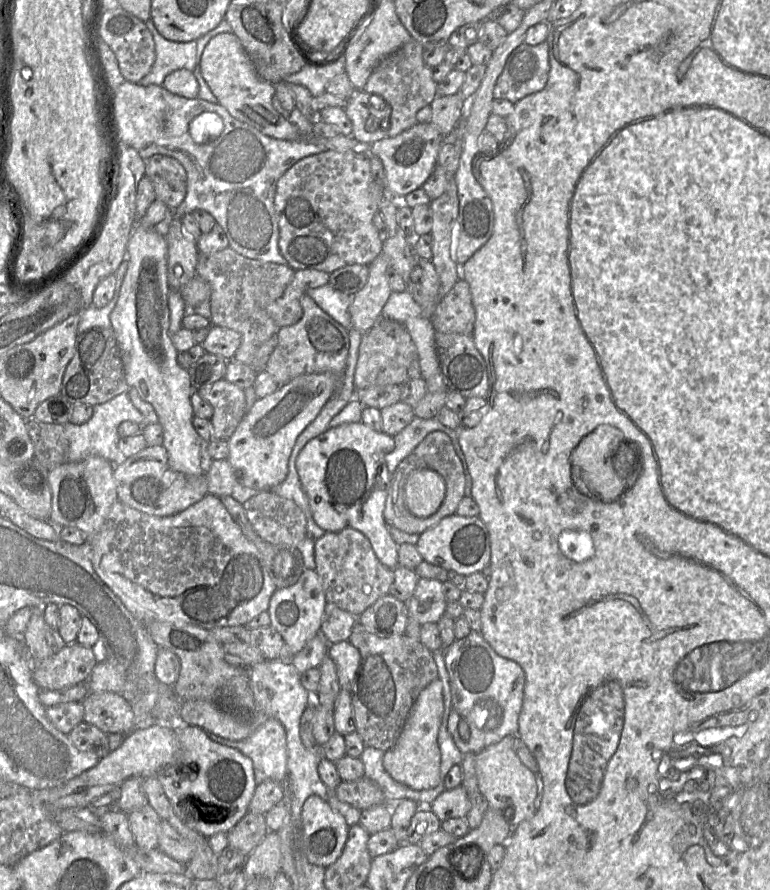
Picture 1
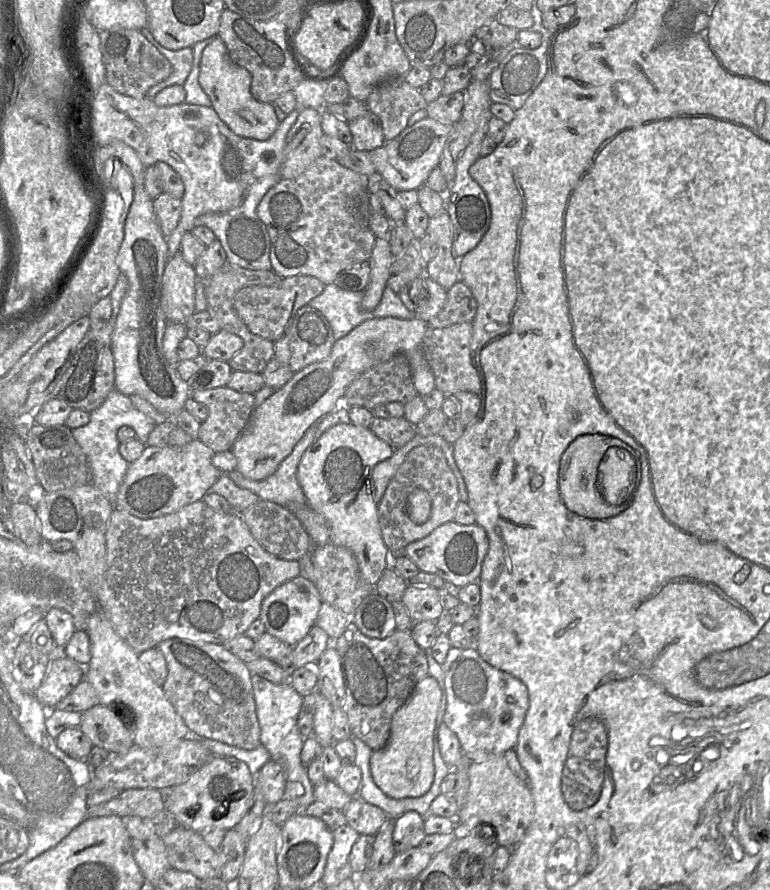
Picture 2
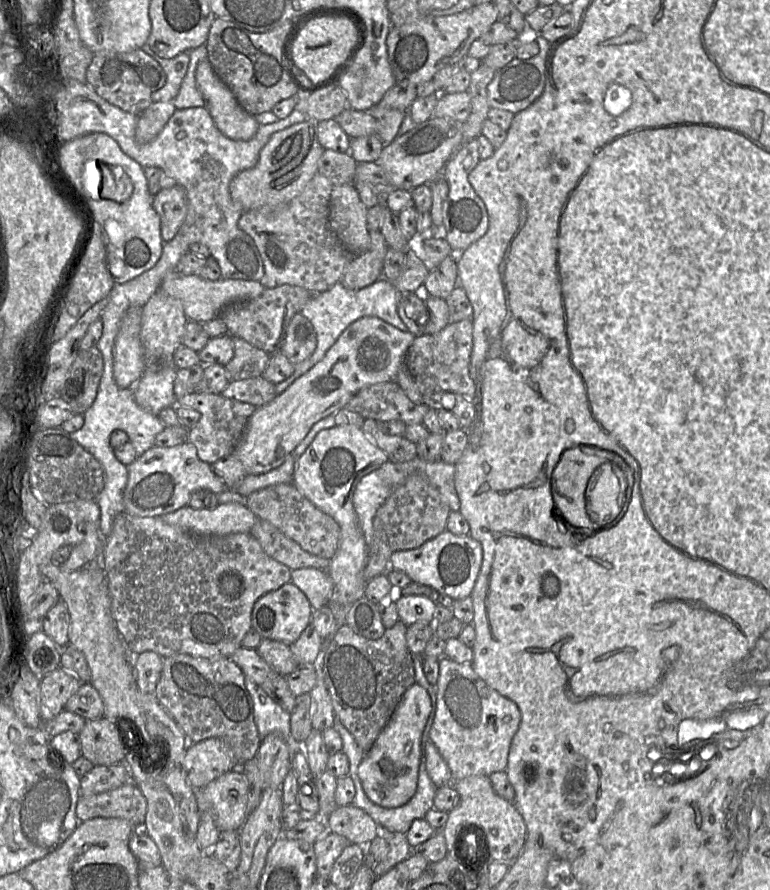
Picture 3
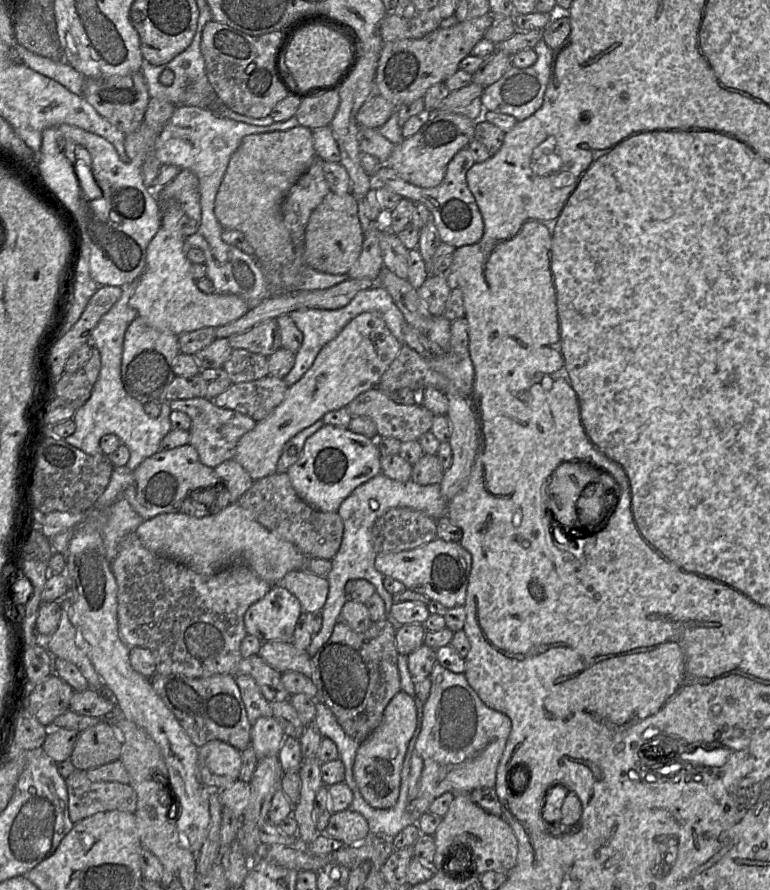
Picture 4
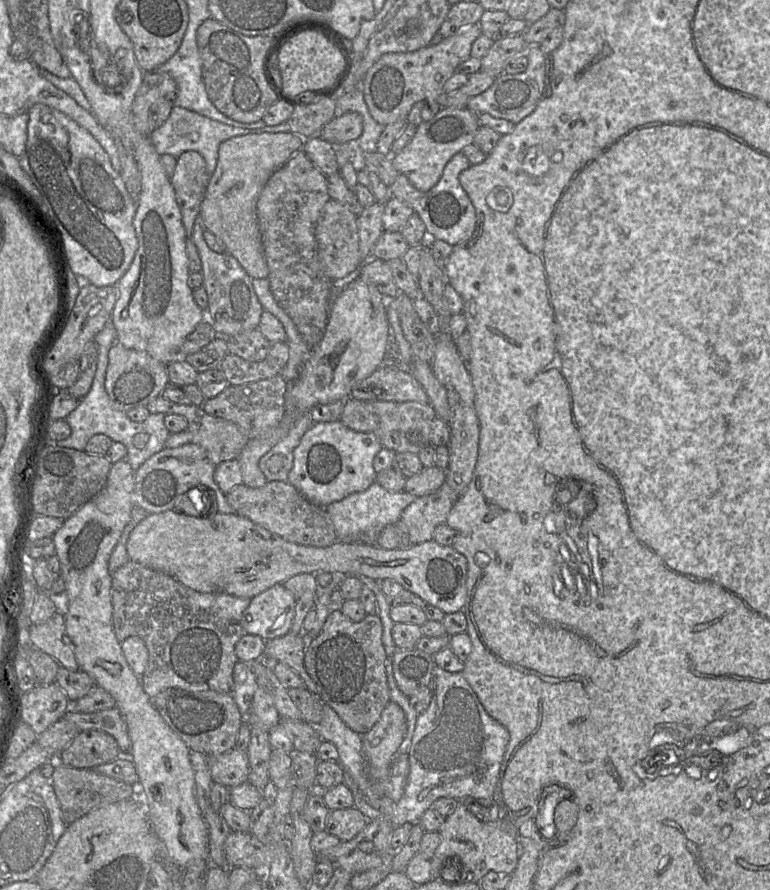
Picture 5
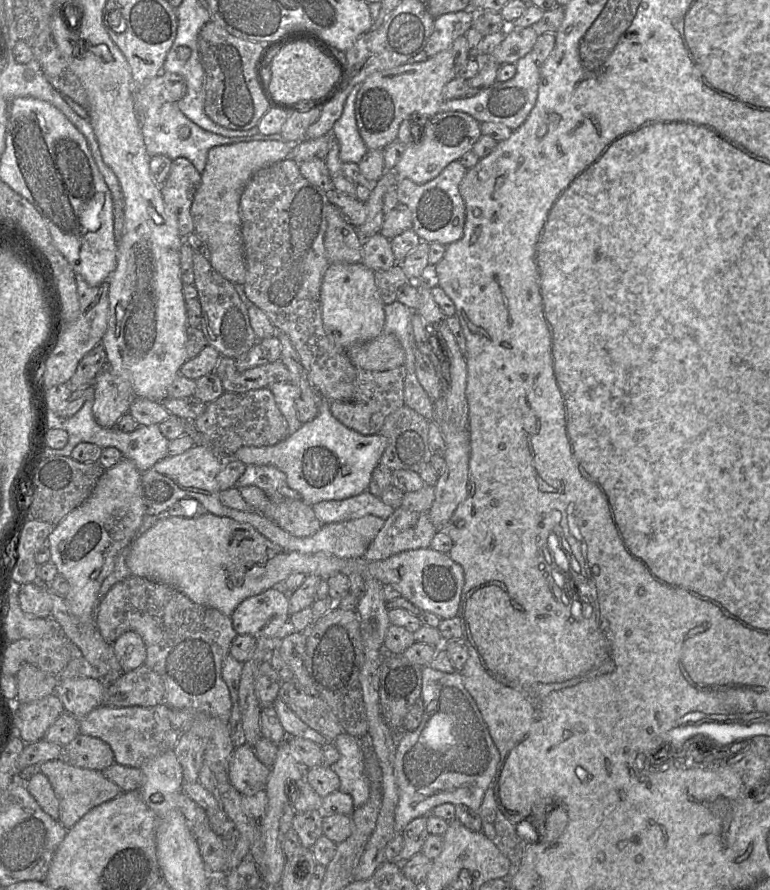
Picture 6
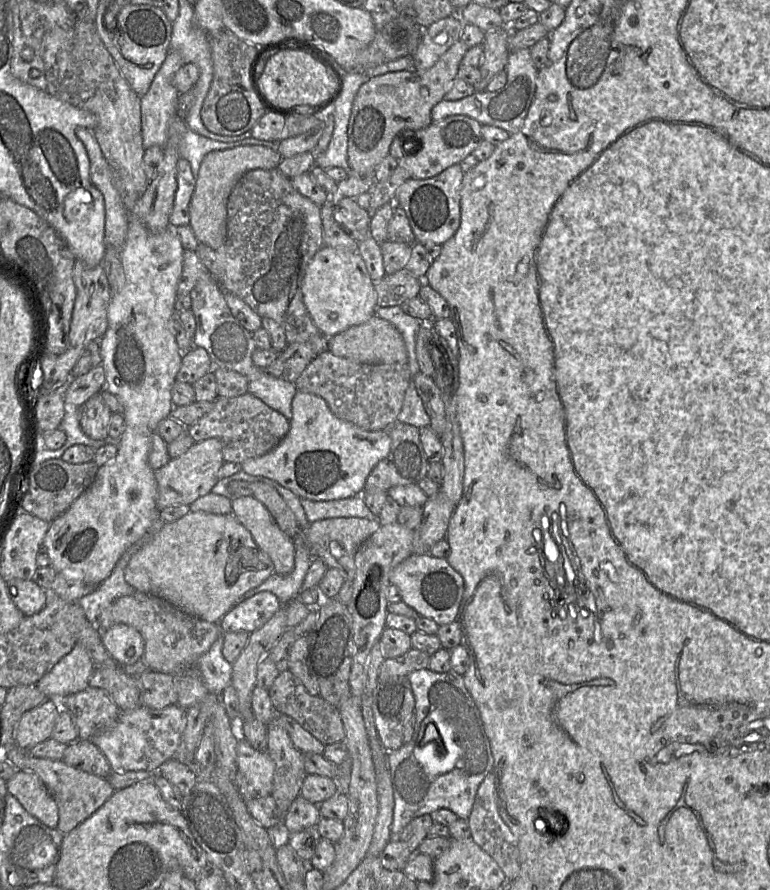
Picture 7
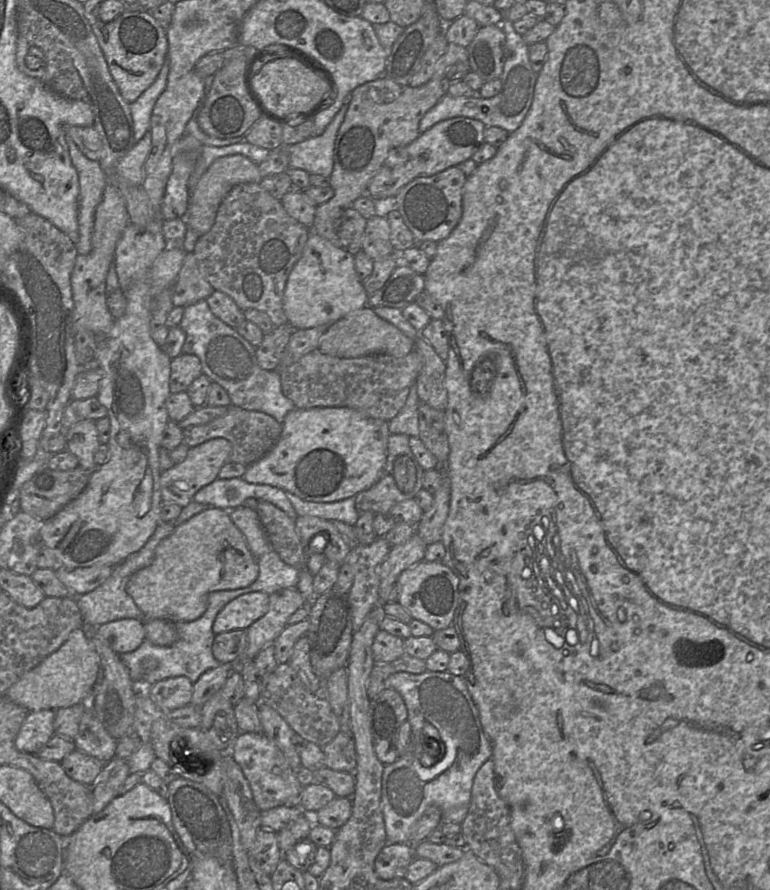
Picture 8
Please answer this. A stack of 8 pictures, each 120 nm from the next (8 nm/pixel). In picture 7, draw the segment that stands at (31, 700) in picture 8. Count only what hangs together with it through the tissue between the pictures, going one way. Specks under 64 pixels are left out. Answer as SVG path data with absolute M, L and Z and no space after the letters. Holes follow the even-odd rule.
M76 643L36 686L49 699L63 699L87 688L94 669L94 663L87 650L80 643Z

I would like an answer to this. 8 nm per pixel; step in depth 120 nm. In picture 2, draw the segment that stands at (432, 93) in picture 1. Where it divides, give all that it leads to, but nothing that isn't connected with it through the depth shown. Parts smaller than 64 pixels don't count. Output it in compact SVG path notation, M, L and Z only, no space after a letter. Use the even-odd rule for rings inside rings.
M404 77L380 83L365 103L368 110L380 119L386 142L396 138L408 127L409 118L428 105L421 90L411 86Z

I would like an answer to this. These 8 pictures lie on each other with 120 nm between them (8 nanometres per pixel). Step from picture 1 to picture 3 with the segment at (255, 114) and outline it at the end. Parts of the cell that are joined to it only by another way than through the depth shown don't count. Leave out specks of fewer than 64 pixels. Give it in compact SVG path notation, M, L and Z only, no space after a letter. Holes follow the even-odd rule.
M207 58L201 60L196 69L196 86L216 127L224 136L234 141L246 141L256 134L260 124L255 116L247 113L239 105L231 90L215 74Z

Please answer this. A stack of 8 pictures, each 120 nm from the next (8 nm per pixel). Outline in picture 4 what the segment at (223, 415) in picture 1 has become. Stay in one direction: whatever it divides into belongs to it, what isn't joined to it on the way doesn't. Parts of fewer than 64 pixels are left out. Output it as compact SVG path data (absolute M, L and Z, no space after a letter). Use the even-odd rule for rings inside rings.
M206 397L169 402L173 411L177 410L191 418L190 444L196 449L200 461L211 468L233 459L239 441L247 432L254 429L256 421L240 412L220 408Z

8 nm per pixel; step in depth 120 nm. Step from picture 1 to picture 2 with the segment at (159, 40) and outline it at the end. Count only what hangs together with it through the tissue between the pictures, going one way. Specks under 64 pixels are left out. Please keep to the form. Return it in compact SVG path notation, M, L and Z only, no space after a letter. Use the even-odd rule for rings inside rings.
M148 27L141 29L141 33L160 52L160 54L170 63L172 67L172 72L166 80L157 83L147 91L146 96L153 99L166 87L184 84L192 68L193 49L192 47L186 47L177 51L168 50L156 41Z

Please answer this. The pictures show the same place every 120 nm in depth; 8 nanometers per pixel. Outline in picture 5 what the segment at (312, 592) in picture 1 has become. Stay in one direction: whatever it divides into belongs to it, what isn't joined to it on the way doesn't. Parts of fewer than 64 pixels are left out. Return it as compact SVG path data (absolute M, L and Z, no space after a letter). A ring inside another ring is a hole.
M276 584L251 599L243 612L241 627L245 634L271 640L290 632L296 599L283 584Z

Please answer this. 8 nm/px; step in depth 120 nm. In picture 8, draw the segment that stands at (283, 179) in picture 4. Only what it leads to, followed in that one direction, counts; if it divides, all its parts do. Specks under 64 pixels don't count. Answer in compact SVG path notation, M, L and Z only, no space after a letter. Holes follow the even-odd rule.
M237 154L216 159L204 172L190 197L185 216L187 226L199 237L208 233L214 225L220 204L230 190L238 184L260 183L261 180L258 165L246 156Z

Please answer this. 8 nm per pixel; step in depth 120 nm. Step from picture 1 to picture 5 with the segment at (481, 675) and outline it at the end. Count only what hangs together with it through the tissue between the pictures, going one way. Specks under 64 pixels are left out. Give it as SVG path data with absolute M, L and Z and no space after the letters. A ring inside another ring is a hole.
M435 665L428 688L431 691L431 701L417 718L408 753L410 769L404 794L389 813L381 813L381 816L389 818L393 830L405 823L419 823L423 814L439 798L491 799L509 740L507 729L486 712L462 672L448 672Z

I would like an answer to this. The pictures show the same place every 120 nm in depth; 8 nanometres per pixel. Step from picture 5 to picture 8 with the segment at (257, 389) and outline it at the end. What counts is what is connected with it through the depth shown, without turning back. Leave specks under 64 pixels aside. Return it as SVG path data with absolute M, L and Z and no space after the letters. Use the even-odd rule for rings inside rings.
M230 405L223 416L207 424L184 428L182 443L192 448L214 438L225 438L232 446L227 462L249 466L260 460L271 450L278 441L282 429L283 425L268 414Z

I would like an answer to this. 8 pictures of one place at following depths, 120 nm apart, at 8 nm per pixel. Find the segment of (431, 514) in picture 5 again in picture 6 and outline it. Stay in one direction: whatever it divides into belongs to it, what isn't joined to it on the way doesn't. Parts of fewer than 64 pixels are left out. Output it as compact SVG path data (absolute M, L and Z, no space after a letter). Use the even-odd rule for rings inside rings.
M398 507L385 519L363 557L377 561L401 552L427 548L436 532L427 511L410 511Z

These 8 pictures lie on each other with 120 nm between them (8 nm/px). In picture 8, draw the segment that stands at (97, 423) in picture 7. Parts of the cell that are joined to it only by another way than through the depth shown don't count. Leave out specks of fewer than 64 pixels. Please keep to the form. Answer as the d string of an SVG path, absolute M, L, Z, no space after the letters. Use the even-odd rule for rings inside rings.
M82 420L64 431L66 451L78 459L78 466L92 472L96 469L94 454L100 445L96 420Z

